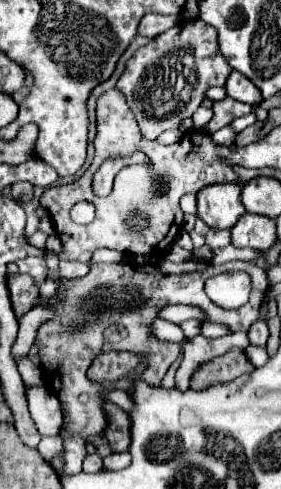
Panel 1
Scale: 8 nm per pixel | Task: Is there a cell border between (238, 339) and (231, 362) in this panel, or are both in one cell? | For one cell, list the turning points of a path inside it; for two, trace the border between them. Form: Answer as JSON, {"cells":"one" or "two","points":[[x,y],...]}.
{"cells":"two","points":[[189,389],[189,382],[193,372],[203,362],[214,360],[217,356],[222,356],[233,348],[245,349]]}

